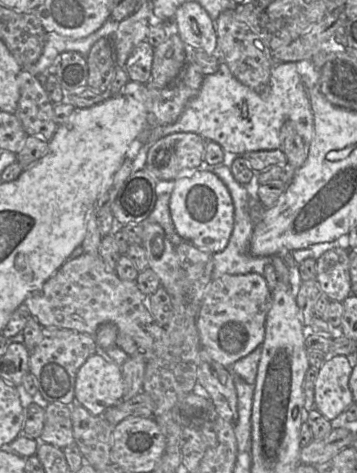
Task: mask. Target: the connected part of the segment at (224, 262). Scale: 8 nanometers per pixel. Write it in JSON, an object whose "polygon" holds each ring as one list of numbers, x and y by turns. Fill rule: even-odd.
{"polygon":[[225,164,207,167,216,174,228,188,234,205,234,226,226,248,213,255,212,280,224,274,239,275,257,273,263,276,266,265,271,264,271,256,253,256,250,251,250,242,254,225,249,214,249,193,247,187,239,184,233,177,232,172]]}

